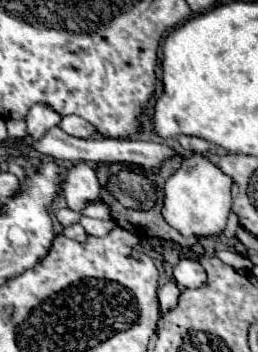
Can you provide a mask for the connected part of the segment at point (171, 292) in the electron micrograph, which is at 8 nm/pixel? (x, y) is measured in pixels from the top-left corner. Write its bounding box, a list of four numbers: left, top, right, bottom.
[158,279,180,309]

